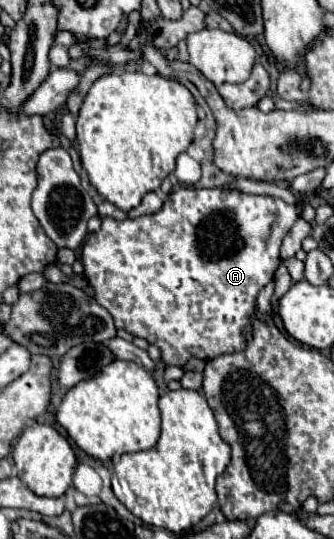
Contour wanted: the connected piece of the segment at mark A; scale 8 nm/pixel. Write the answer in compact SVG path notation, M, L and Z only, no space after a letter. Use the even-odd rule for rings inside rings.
M181 186L169 194L165 200L163 208L155 214L139 216L133 220L115 220L115 218L103 218L101 230L91 232L87 236L87 248L83 244L81 252L81 262L85 268L85 276L89 284L95 290L95 300L107 308L115 320L117 328L125 328L129 334L145 338L149 344L155 344L161 350L161 360L165 366L185 366L189 360L199 358L199 360L213 360L221 354L235 354L247 348L253 332L253 316L257 312L257 294L259 290L273 280L273 274L281 262L279 258L279 246L285 234L291 230L293 222L301 216L307 200L297 198L295 204L289 204L281 198L273 196L255 196L255 194L245 194L241 190L223 190L223 188L211 188L211 190L197 190L193 186Z

